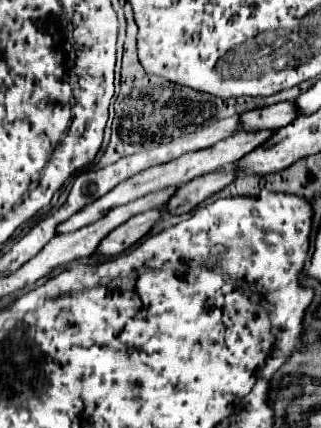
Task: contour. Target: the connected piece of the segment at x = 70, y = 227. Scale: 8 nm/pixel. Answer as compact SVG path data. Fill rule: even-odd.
M237 131L235 135L231 135L231 139L223 139L223 141L215 143L215 145L211 145L211 147L207 147L207 149L191 151L191 153L181 155L179 159L169 161L169 163L149 167L149 169L143 171L141 175L133 175L131 179L119 183L119 185L117 185L115 189L111 189L107 195L103 195L101 199L97 199L95 203L87 205L83 211L75 213L71 219L67 219L65 223L61 223L59 229L57 229L57 233L75 231L75 229L79 229L79 227L83 227L83 225L87 225L87 223L95 223L95 221L101 219L107 211L111 211L111 209L115 209L115 207L119 207L119 205L123 205L123 203L131 203L131 201L135 201L135 199L139 199L139 197L143 197L143 195L161 191L163 187L179 187L179 185L183 185L183 183L187 183L187 181L191 181L191 179L195 179L195 177L199 177L199 175L205 175L205 173L211 173L211 171L219 171L219 169L223 169L223 167L229 167L229 165L233 165L237 159L241 159L245 153L253 151L253 149L259 147L265 139L269 139L271 133L273 133L273 131L249 131L249 133L247 133L247 131Z

